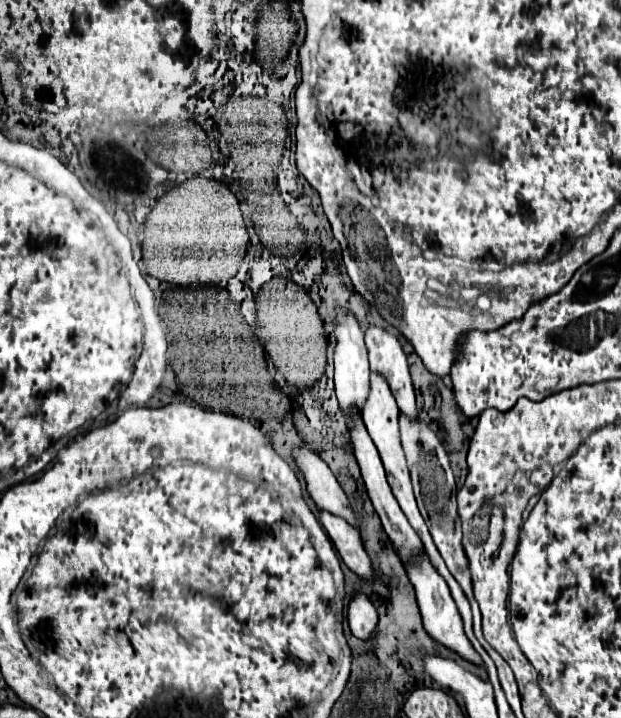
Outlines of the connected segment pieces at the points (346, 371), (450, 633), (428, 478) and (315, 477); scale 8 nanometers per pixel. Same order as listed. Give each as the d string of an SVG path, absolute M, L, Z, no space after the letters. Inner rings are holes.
M336 311L334 319L338 323L338 327L334 329L334 333L336 333L336 353L334 353L336 397L338 397L340 407L344 411L356 409L358 413L362 413L362 407L364 407L368 393L370 393L370 371L368 371L368 355L366 355L366 345L364 345L364 333L360 331L352 313Z
M426 553L420 555L420 561L416 567L408 567L408 577L416 589L416 599L418 599L418 607L420 607L420 613L422 613L422 619L424 619L424 629L426 633L440 645L444 645L446 649L458 653L464 661L468 663L474 663L478 667L484 667L484 661L482 657L476 653L476 649L472 647L472 643L468 641L466 633L464 633L464 627L462 627L462 617L456 609L456 603L448 591L448 585L444 583L444 579L438 575L438 571L432 567L430 559Z
M400 415L400 433L402 433L402 445L404 445L404 453L408 459L408 469L412 475L412 483L414 483L414 495L420 507L420 513L430 529L430 535L442 555L442 559L446 561L450 573L454 575L454 579L460 583L460 587L464 589L470 605L472 605L472 613L476 617L476 635L482 635L482 629L478 625L480 619L480 611L478 611L478 603L472 595L472 577L470 577L470 569L468 569L468 557L464 553L462 547L462 525L460 525L460 517L458 517L458 507L454 501L454 493L456 493L456 481L454 481L454 473L450 469L450 461L446 455L446 449L442 447L442 441L428 429L426 423L412 423L408 417Z
M294 445L294 455L296 455L300 469L304 471L306 487L308 487L308 493L312 495L314 503L322 511L328 511L328 513L344 519L346 523L350 523L354 529L358 529L358 519L354 515L354 509L352 509L344 489L340 487L340 483L328 469L328 465L310 447L300 449Z

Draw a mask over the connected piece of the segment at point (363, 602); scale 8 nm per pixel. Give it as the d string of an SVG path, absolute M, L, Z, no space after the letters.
M362 591L356 593L348 607L348 623L352 635L356 635L358 639L370 639L378 625L378 613Z

